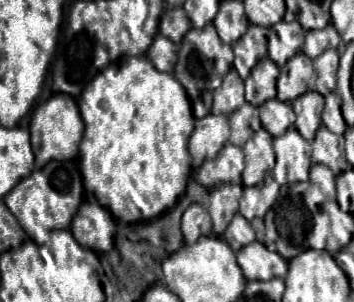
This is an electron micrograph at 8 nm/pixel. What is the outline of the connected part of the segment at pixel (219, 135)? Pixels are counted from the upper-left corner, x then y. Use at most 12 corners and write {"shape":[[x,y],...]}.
{"shape":[[225,115],[197,119],[189,139],[193,167],[215,159],[229,139]]}

